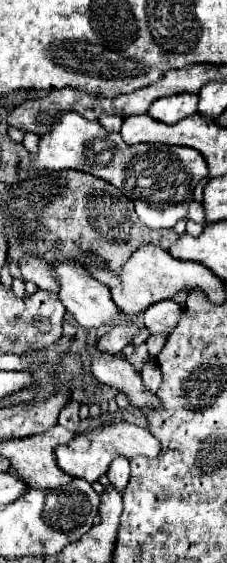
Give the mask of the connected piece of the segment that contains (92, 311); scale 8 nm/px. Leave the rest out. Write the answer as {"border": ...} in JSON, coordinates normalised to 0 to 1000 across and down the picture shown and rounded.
{"border":[[[229,464],[220,478],[238,481],[238,496],[264,510],[256,528],[282,538],[282,545],[300,549],[300,556],[344,570],[344,577],[405,584],[405,581],[449,581],[449,577],[493,577],[529,567],[520,549],[502,542],[502,535],[485,531],[485,517],[467,513],[467,506],[449,506],[423,496],[396,496],[379,485],[361,485],[361,478],[317,467],[317,464]]]}

